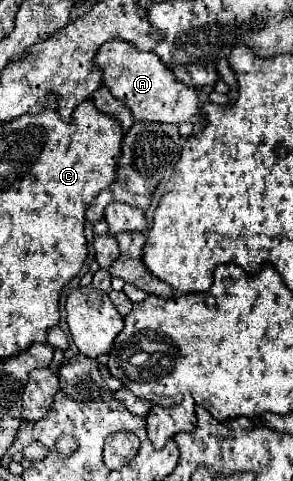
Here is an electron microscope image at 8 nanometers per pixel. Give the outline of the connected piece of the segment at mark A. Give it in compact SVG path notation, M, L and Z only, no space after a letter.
M109 41L105 45L101 45L95 63L103 69L103 85L107 85L111 89L111 93L125 101L127 107L133 111L137 121L161 121L161 123L183 123L183 121L191 121L191 123L205 123L205 115L199 109L199 93L195 87L185 87L183 83L177 83L177 79L173 79L173 71L169 71L169 67L165 67L161 63L161 59L157 59L157 55L153 55L153 51L137 51L133 47L133 43L127 41Z

